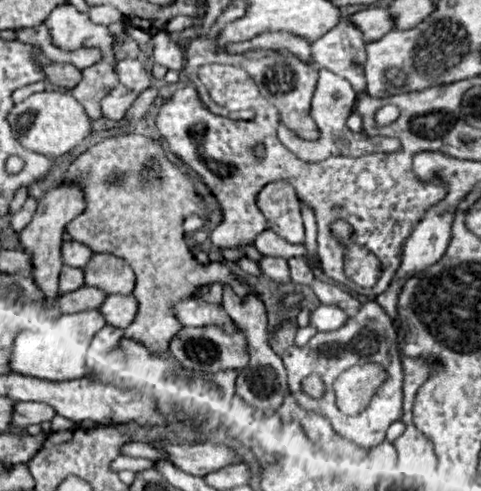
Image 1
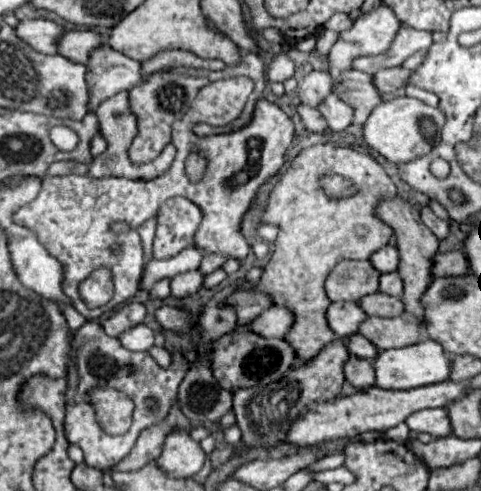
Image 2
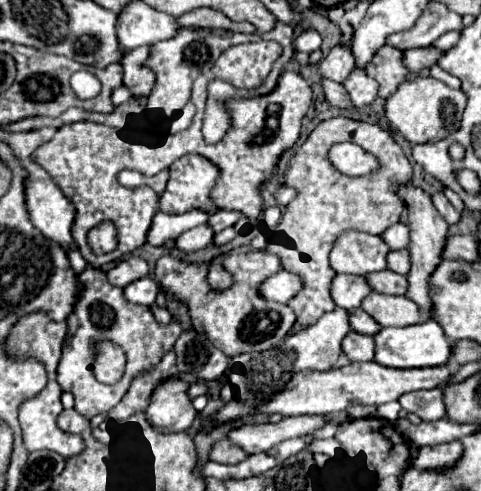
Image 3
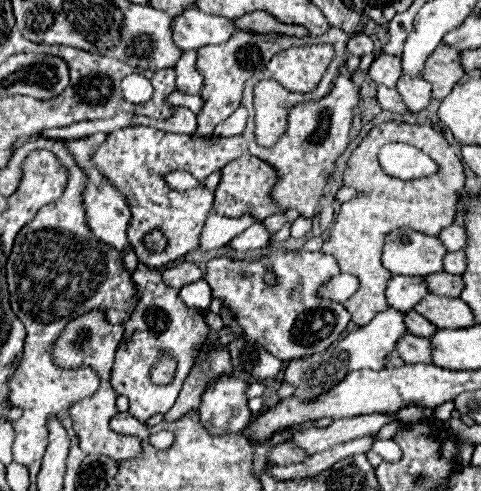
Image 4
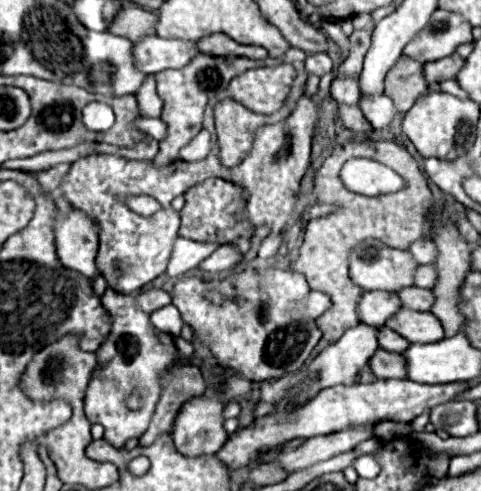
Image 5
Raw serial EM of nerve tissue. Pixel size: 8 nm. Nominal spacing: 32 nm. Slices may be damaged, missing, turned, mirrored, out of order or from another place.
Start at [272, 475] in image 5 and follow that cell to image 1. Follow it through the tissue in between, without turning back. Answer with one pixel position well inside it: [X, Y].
[234, 475]

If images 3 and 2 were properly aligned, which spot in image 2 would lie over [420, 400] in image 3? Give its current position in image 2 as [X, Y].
[428, 419]

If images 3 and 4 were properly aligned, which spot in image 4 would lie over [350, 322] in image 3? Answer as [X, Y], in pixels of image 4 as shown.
[403, 323]

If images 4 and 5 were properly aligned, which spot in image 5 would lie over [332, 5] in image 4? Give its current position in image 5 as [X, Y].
[289, 24]

